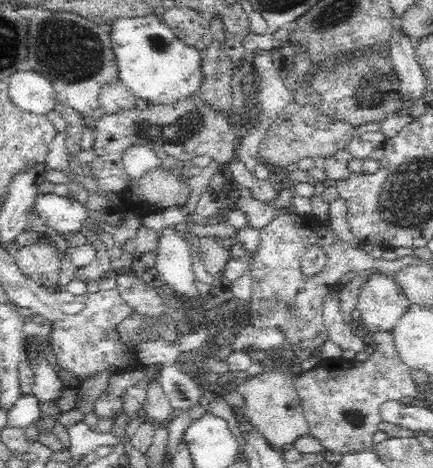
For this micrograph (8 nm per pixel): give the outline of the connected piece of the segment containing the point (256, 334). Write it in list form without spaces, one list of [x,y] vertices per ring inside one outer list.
[[[243,325],[231,344],[232,351],[242,351],[245,345],[251,346],[252,350],[256,351],[268,351],[268,349],[274,348],[281,349],[283,346],[286,346],[285,335],[276,326],[259,328],[258,326]]]

